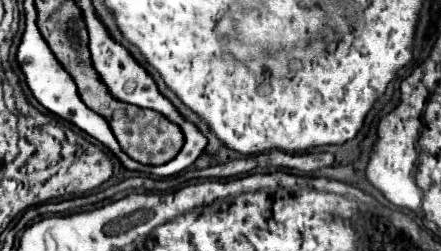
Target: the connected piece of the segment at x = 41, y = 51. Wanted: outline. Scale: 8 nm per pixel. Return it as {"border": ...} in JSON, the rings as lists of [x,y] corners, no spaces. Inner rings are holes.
{"border":[[[28,26],[26,34],[22,36],[22,42],[18,46],[16,52],[16,62],[26,78],[26,84],[32,92],[32,96],[52,114],[56,114],[58,118],[78,126],[82,132],[86,132],[90,136],[90,108],[86,108],[86,104],[80,102],[80,96],[76,92],[76,84],[74,80],[70,80],[70,76],[66,74],[64,68],[60,68],[60,64],[54,60],[54,54],[50,52],[50,48],[46,48],[46,42],[42,40],[40,32],[36,26]]]}

